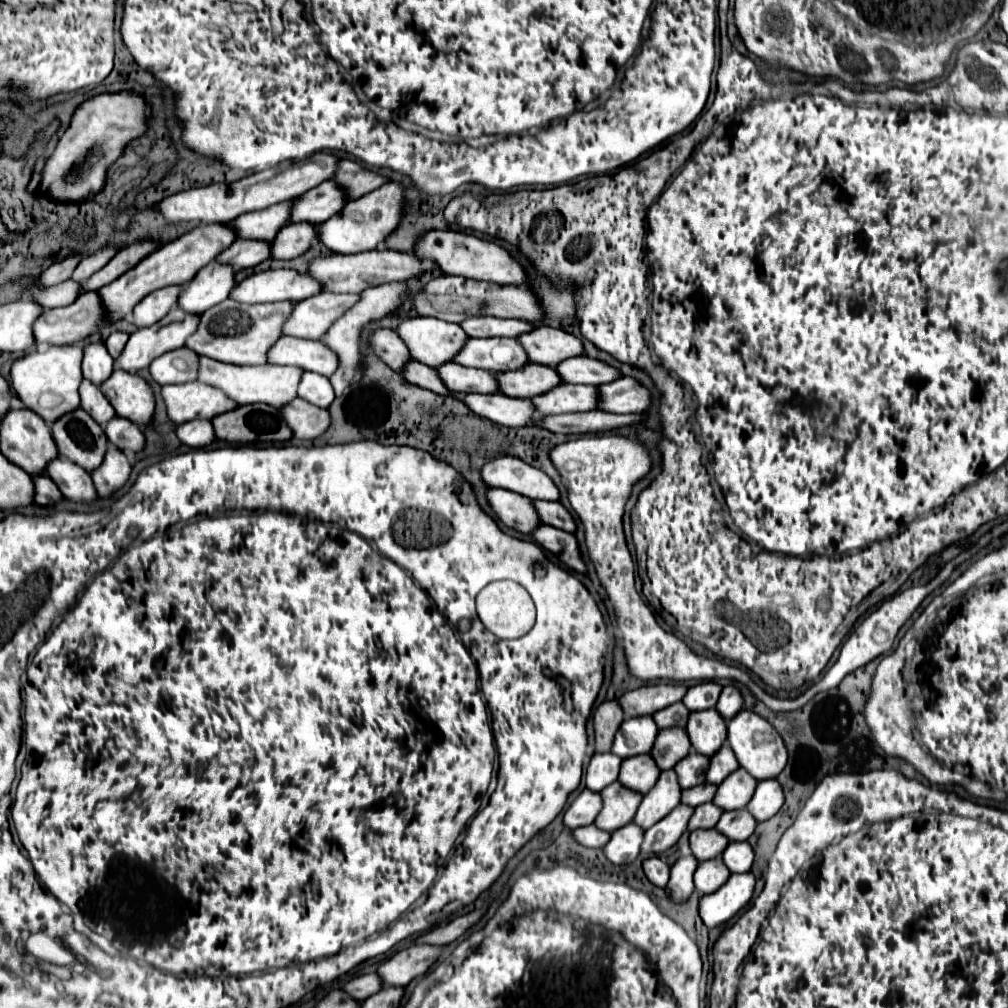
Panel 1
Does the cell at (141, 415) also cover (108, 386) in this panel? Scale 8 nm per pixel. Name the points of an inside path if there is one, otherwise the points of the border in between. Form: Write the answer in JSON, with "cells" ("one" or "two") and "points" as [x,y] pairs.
{"cells":"one","points":[[138,394]]}

